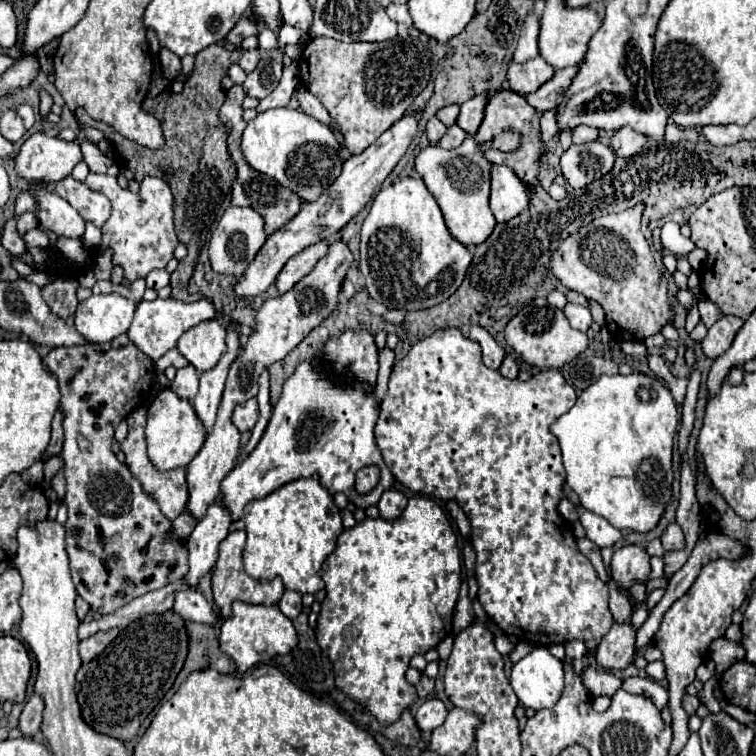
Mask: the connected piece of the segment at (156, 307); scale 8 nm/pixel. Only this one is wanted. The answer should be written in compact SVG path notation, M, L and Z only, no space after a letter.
M157 298L153 302L141 300L139 306L137 306L137 310L135 310L135 318L131 322L131 328L127 330L127 336L151 360L159 360L165 352L169 352L171 348L175 348L179 336L185 330L197 326L203 320L213 320L213 318L221 318L221 312L213 306L213 302L209 302L205 298L201 298L197 302L189 302L189 304L179 302L175 298L167 298L167 300Z

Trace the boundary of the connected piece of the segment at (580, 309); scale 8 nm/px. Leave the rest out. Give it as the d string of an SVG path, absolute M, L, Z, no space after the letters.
M567 302L565 308L563 308L563 312L565 312L569 324L571 324L575 330L587 332L589 326L593 324L593 320L591 320L591 312L589 312L589 308L585 308L585 306L579 306L579 304L571 304L571 302Z

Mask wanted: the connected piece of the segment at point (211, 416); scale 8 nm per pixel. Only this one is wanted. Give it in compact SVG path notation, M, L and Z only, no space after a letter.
M227 316L225 330L227 330L227 350L225 350L225 354L221 356L219 364L213 370L203 372L199 376L199 392L193 398L193 408L195 408L197 416L201 418L201 422L205 424L207 432L215 424L215 416L217 416L221 394L223 394L223 388L225 388L225 378L227 378L227 372L229 372L229 366L233 364L233 360L237 358L237 352L241 348L239 334L235 330L235 322L229 316Z

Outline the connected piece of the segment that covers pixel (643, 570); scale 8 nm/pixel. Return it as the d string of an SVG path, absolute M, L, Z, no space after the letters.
M625 546L613 552L611 564L609 564L611 576L615 582L619 582L625 588L631 588L633 580L647 582L649 574L649 556L643 548L637 546Z

